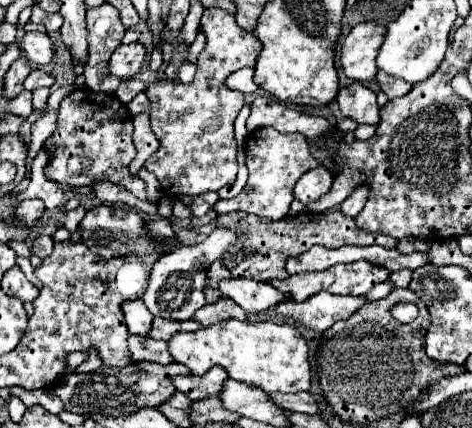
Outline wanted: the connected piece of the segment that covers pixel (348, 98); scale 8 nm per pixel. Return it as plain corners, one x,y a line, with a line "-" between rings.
351,83
347,87
341,87
337,103
341,107
341,113
357,121
359,125
379,125
379,105
375,93
367,89
363,83

